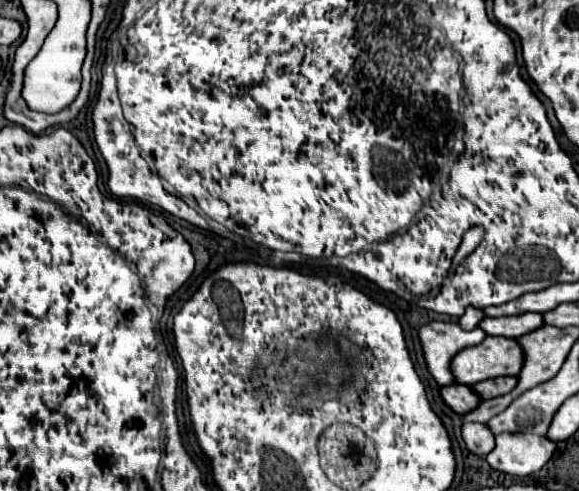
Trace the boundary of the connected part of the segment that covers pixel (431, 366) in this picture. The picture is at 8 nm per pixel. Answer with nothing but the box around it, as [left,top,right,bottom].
[420,321,488,385]

